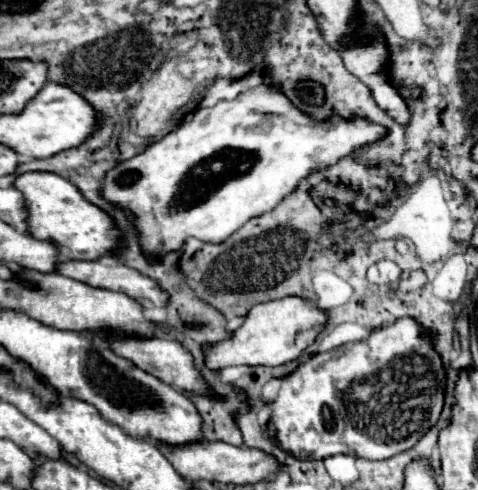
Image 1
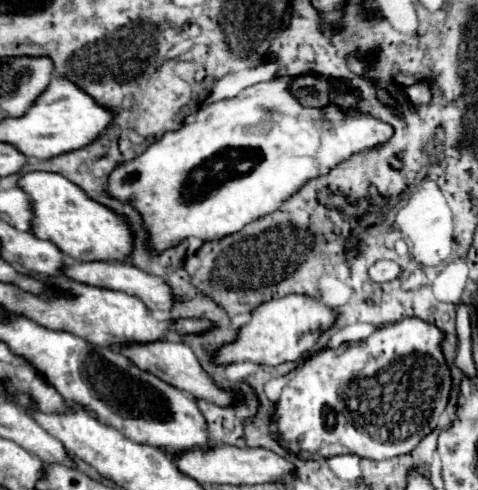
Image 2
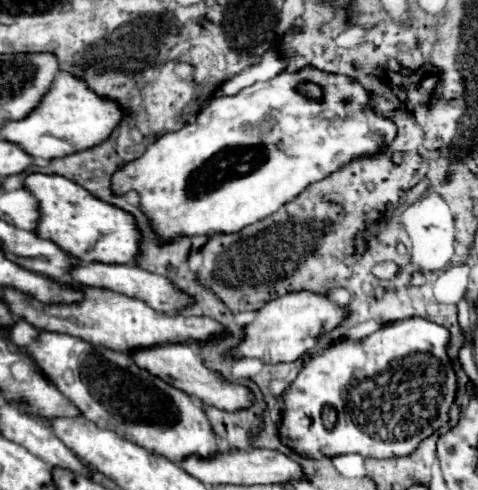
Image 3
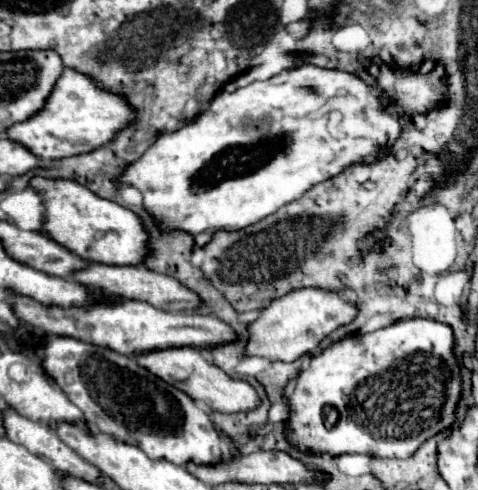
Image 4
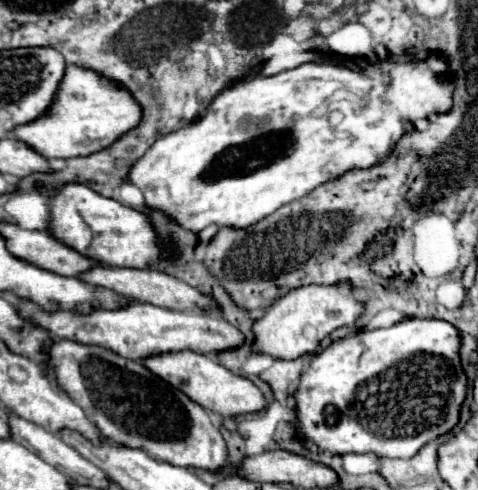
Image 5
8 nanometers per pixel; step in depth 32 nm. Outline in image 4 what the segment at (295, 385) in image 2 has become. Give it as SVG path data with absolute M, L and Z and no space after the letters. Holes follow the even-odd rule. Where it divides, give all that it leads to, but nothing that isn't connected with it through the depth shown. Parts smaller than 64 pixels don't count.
M426 318L398 320L370 334L332 342L326 350L312 356L308 368L298 374L292 394L286 396L290 408L284 426L286 440L300 452L316 452L316 456L340 456L350 452L372 458L412 456L424 440L448 428L454 420L462 378L452 350L452 328Z

